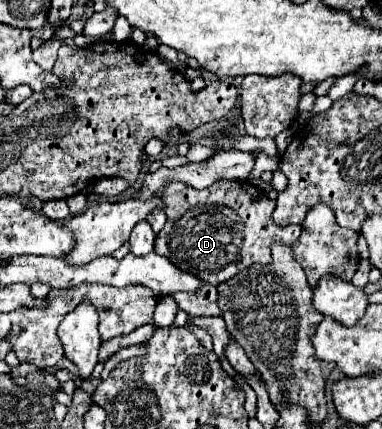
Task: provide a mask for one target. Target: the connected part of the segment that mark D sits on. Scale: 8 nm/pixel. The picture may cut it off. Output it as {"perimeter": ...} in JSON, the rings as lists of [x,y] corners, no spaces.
{"perimeter":[[[171,182],[165,188],[165,204],[169,210],[165,228],[155,238],[155,252],[173,262],[179,270],[201,278],[201,282],[217,286],[251,264],[269,264],[271,242],[295,242],[301,224],[285,228],[275,226],[271,214],[275,200],[251,182],[215,182],[205,190],[197,190],[183,182]]]}

